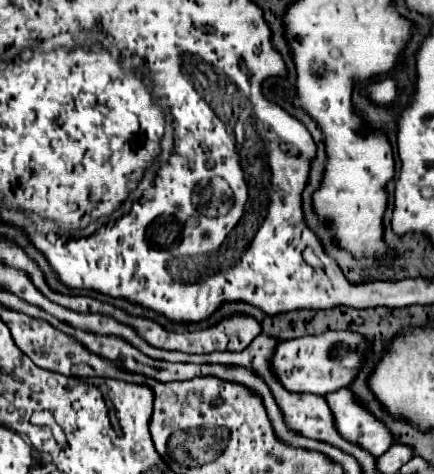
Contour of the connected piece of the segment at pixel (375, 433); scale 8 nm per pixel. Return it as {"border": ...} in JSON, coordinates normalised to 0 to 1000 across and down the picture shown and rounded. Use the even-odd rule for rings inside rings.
{"border":[[[802,819],[747,831],[747,844],[756,844],[756,857],[765,861],[774,907],[802,932],[825,937],[866,966],[880,962],[908,937],[908,924],[894,903],[871,890],[839,857],[829,857],[811,840],[811,827]]]}

